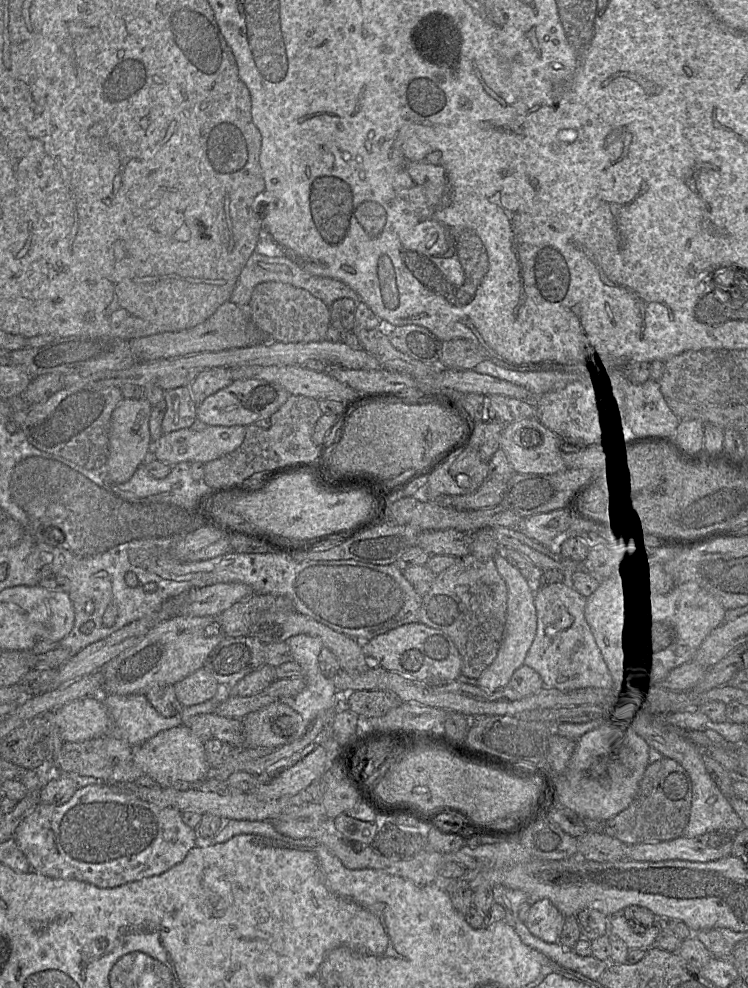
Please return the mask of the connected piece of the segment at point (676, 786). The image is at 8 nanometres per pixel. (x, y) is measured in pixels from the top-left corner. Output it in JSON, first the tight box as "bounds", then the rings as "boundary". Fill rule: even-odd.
{"bounds":[604,757,692,845],"boundary":[[[663,757],[649,763],[631,804],[604,821],[604,833],[626,845],[656,843],[682,836],[689,821],[692,784],[686,770],[674,759]]]}

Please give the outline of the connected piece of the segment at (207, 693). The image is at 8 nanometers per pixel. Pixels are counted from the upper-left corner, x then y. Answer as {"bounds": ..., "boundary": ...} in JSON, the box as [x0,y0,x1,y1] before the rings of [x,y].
{"bounds":[174,668,221,707],"boundary":[[[204,668],[197,670],[174,685],[175,694],[183,707],[202,704],[220,693],[221,686]]]}

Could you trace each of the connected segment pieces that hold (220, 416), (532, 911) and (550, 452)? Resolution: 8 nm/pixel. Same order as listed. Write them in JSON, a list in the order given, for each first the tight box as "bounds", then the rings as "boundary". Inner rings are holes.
[{"bounds":[196,379,290,426],"boundary":[[[257,379],[235,380],[197,405],[196,417],[207,426],[249,426],[257,420],[270,418],[289,397],[290,394],[284,387],[273,382]]]},{"bounds":[524,899,565,943],"boundary":[[[548,899],[531,904],[524,924],[535,937],[547,943],[557,943],[565,916]]]},{"bounds":[499,417,567,474],"boundary":[[[530,417],[504,425],[499,448],[505,452],[515,473],[554,474],[567,469],[561,456],[563,443],[560,436],[545,427],[536,417]]]}]

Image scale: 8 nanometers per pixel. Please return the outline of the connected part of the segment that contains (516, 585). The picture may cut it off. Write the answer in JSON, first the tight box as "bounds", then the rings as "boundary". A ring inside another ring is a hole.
{"bounds":[476,546,537,692],"boundary":[[[500,546],[499,551],[493,557],[493,561],[507,586],[507,610],[504,635],[497,656],[476,682],[476,685],[488,692],[503,689],[508,685],[513,673],[524,665],[525,657],[537,631],[534,591],[532,591],[521,572],[507,561]]]}

